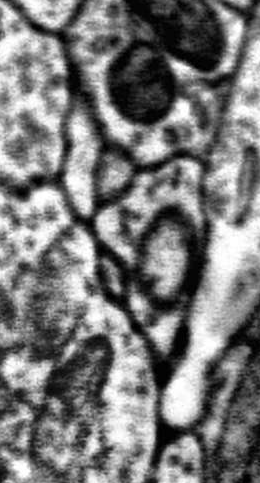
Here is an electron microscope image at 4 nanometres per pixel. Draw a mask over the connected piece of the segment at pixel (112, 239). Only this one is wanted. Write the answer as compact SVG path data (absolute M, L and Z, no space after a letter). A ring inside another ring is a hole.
M176 159L168 161L168 167L160 165L160 171L146 167L135 176L132 187L121 197L103 204L94 214L92 232L98 244L122 261L130 273L135 273L146 284L146 289L158 301L174 301L186 289L190 281L190 268L194 265L194 241L201 242L208 233L208 198L204 192L206 173L190 173L176 169Z

